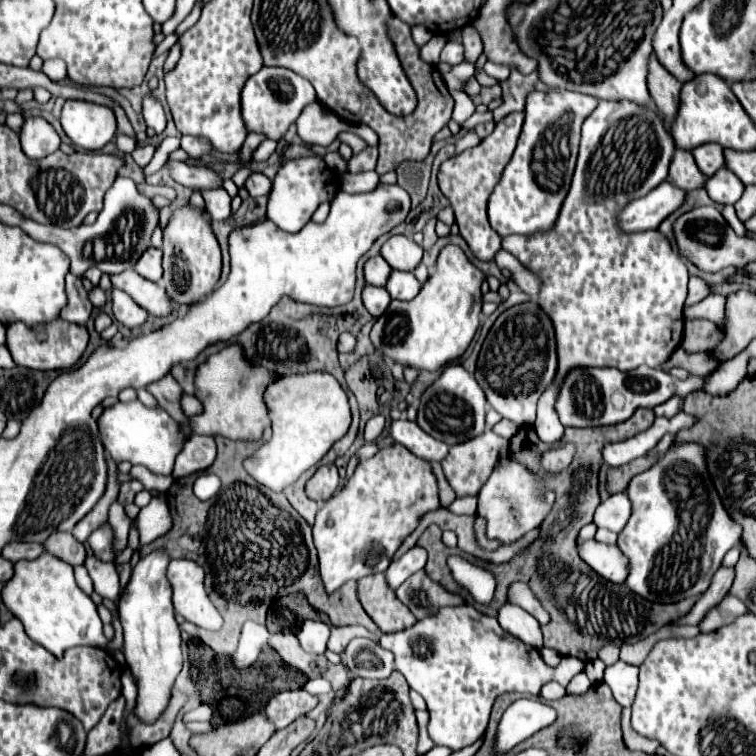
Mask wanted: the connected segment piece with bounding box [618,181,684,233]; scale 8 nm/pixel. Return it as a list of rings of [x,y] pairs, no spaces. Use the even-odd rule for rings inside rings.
[[[660,183],[646,197],[630,201],[618,213],[618,227],[622,233],[638,233],[656,229],[670,213],[674,213],[684,201],[682,189],[670,183]]]

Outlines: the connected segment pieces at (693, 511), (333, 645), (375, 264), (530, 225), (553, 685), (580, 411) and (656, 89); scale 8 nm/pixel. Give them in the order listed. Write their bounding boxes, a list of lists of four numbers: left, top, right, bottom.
[[618,445,742,603],[328,627,372,653],[364,255,392,287],[488,89,596,237],[540,681,566,701],[554,367,704,427],[648,55,682,121]]

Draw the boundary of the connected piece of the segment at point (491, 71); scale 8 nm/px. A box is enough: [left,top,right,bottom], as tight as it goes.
[486,63,510,81]

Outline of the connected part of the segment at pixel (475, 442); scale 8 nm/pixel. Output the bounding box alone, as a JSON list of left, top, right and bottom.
[442,429,510,497]

